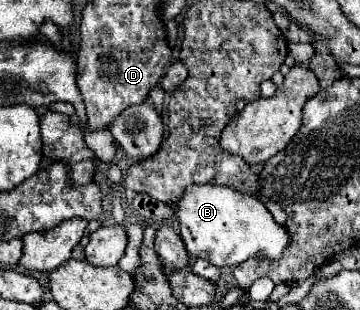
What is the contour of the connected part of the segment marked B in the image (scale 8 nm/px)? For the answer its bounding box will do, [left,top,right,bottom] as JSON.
[176,186,290,268]

